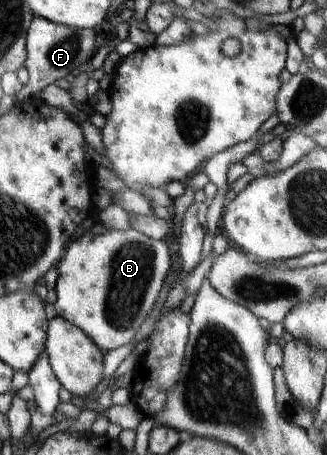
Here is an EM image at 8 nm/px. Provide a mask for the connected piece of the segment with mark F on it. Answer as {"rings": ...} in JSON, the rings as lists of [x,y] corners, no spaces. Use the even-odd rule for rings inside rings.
{"rings":[[[35,17],[29,25],[26,36],[27,60],[25,68],[29,74],[29,81],[16,96],[17,102],[42,96],[44,90],[50,86],[55,86],[56,80],[60,78],[70,79],[83,64],[89,63],[96,54],[97,31],[70,28],[41,17]]]}

